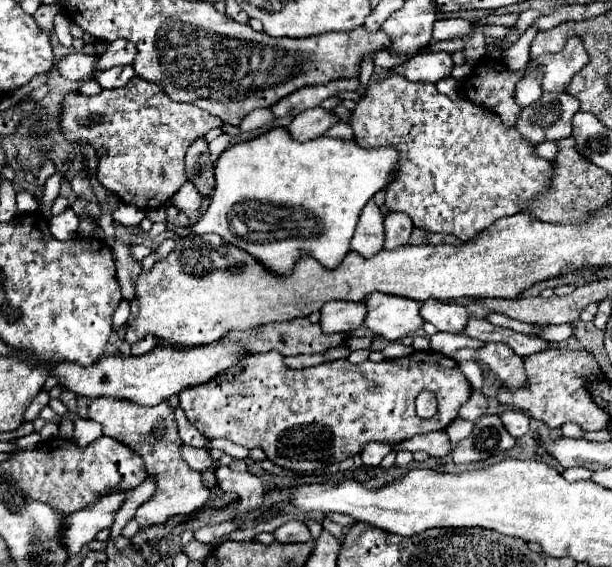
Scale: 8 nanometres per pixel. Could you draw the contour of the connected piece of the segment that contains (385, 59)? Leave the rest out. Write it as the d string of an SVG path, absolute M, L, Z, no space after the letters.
M380 51L372 56L373 63L375 66L385 67L388 69L393 69L396 66L399 66L405 61L408 61L409 59L401 59L400 57L395 57L392 53L389 53L389 51Z

